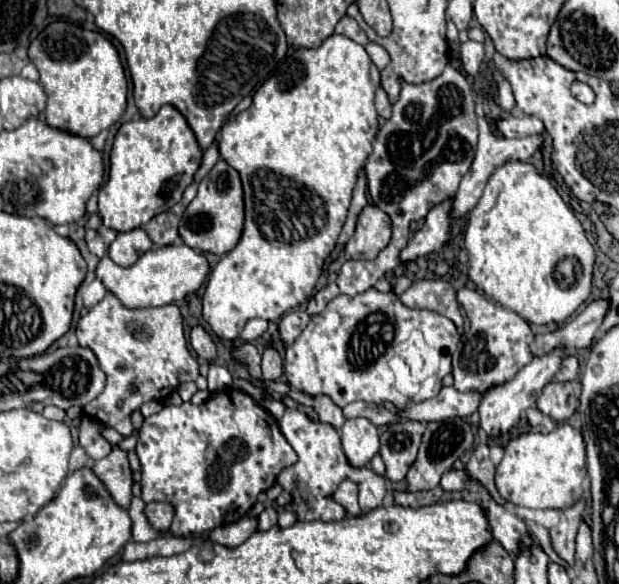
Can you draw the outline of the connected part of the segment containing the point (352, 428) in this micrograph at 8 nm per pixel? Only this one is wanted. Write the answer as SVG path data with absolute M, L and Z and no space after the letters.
M352 418L346 420L344 426L340 428L340 436L344 434L344 454L348 462L356 468L368 466L372 456L378 452L378 430L368 418Z

